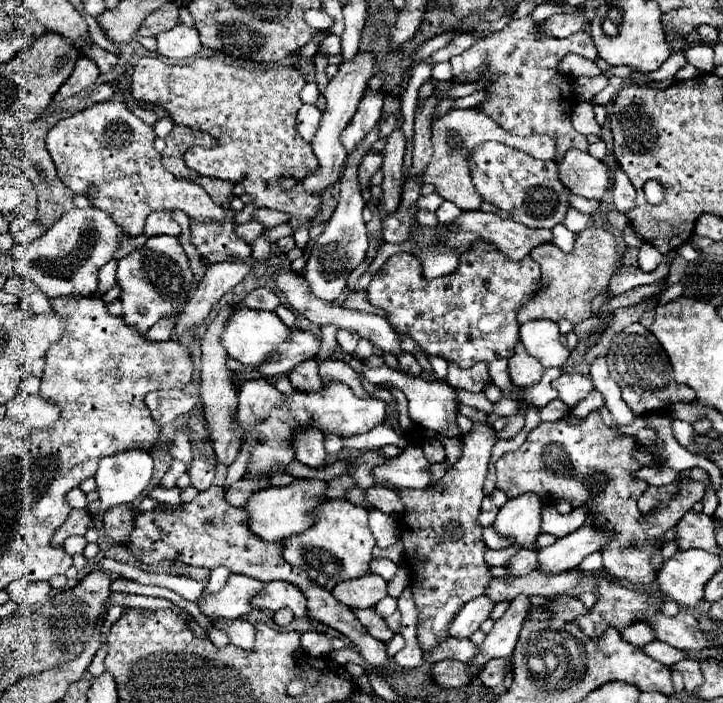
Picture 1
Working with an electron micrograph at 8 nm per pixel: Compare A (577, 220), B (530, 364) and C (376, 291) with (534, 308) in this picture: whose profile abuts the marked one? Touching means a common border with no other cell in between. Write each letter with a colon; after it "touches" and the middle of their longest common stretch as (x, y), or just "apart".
A: touches (584, 229)
B: apart
C: touches (535, 292)

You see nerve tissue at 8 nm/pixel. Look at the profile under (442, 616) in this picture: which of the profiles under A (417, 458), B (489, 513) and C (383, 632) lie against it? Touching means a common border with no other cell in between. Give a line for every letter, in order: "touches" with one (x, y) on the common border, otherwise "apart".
A: touches (412, 488)
B: touches (479, 514)
C: apart

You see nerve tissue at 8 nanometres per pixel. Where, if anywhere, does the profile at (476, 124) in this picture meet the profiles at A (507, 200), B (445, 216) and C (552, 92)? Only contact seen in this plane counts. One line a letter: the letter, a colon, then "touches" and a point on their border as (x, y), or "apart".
A: touches (504, 144)
B: touches (454, 204)
C: touches (517, 134)

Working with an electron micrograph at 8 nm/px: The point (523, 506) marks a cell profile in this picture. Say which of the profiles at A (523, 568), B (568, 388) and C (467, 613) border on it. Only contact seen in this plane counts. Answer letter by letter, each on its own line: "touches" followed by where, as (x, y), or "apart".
A: touches (527, 548)
B: apart
C: apart

